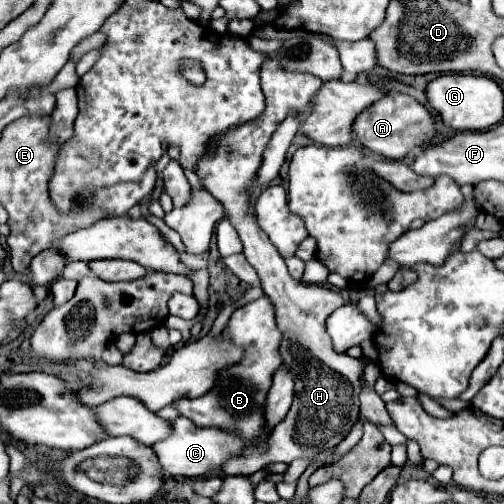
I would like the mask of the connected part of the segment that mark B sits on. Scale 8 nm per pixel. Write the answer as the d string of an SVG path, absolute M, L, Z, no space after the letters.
M261 296L241 308L237 308L229 322L223 328L221 336L235 346L243 348L243 360L235 366L221 370L217 384L201 398L181 398L171 406L195 422L195 426L215 426L219 430L227 430L237 434L243 440L255 440L265 434L265 400L271 388L273 372L283 364L279 358L279 342L283 334L279 334L279 326L275 326L275 310L271 310L271 302L267 296Z

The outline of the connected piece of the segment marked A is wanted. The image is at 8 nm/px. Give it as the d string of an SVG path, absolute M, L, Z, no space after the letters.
M385 94L379 102L363 110L353 122L353 136L361 142L363 148L381 154L389 160L401 160L409 152L429 144L429 138L435 134L433 118L427 106L419 104L407 94Z

